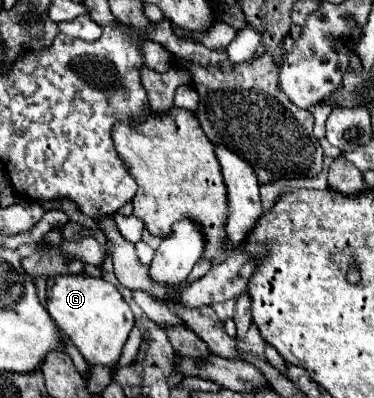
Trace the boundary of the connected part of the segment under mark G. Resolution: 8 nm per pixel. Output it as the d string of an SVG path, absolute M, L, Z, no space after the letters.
M86 272L52 276L46 280L46 310L60 330L72 338L72 344L88 364L116 366L122 346L134 326L134 314L114 284L92 278Z

